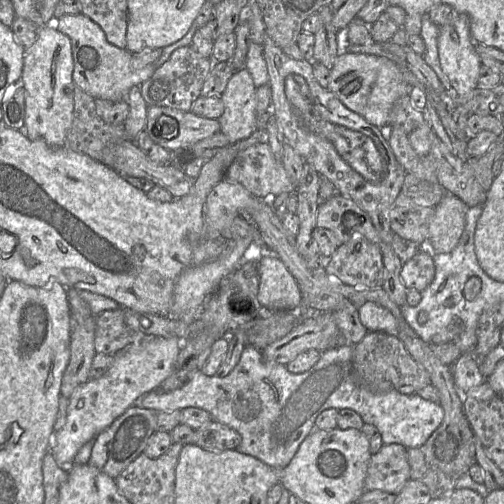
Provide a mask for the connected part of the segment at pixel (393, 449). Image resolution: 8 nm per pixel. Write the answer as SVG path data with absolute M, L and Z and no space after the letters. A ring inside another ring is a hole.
M384 444L370 458L364 490L397 495L410 479L408 449L400 444Z

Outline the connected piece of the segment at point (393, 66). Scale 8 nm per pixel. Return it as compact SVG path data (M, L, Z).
M344 53L338 55L330 70L327 90L369 124L382 128L389 124L390 113L396 101L408 95L411 88L404 80L399 65L389 58L372 54Z

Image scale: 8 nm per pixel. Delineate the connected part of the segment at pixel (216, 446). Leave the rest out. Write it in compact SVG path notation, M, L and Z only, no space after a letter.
M211 421L195 431L194 444L213 452L236 450L242 440L237 431L217 421Z

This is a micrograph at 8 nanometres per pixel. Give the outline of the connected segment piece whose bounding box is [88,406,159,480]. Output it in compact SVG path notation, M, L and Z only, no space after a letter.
M139 406L129 407L109 427L96 436L88 464L116 480L128 465L144 452L148 440L156 431L158 413Z

